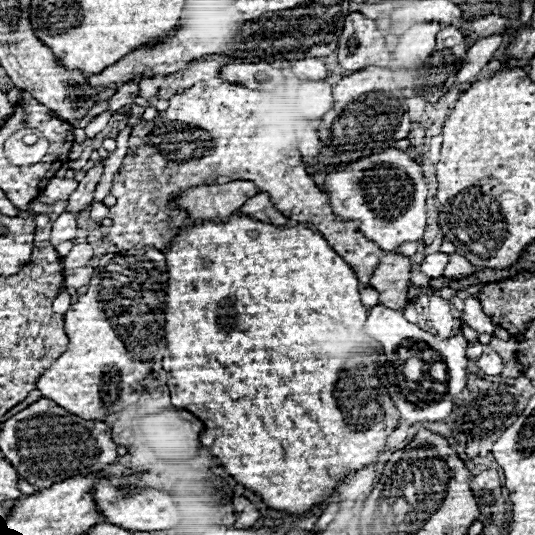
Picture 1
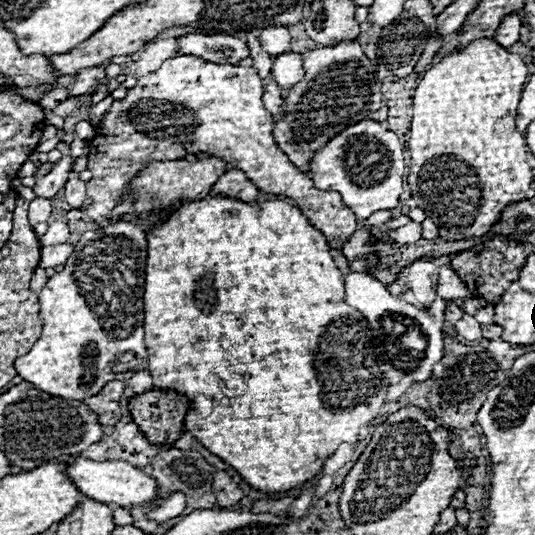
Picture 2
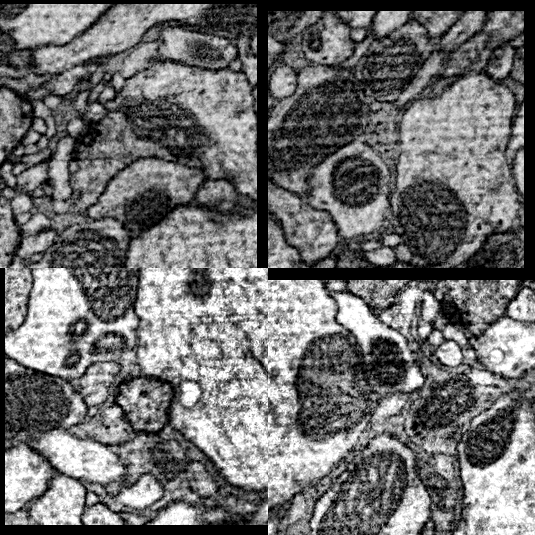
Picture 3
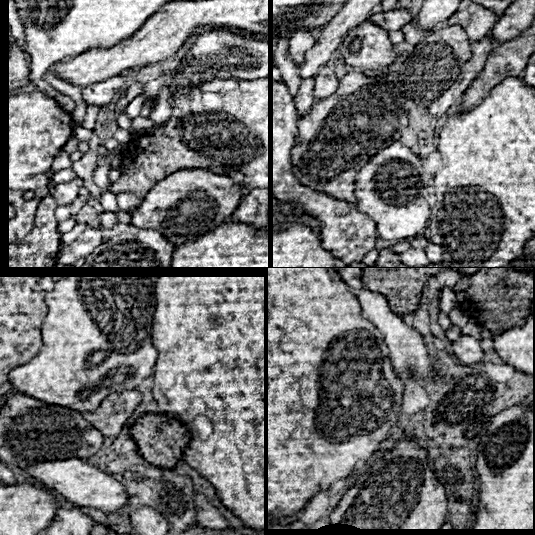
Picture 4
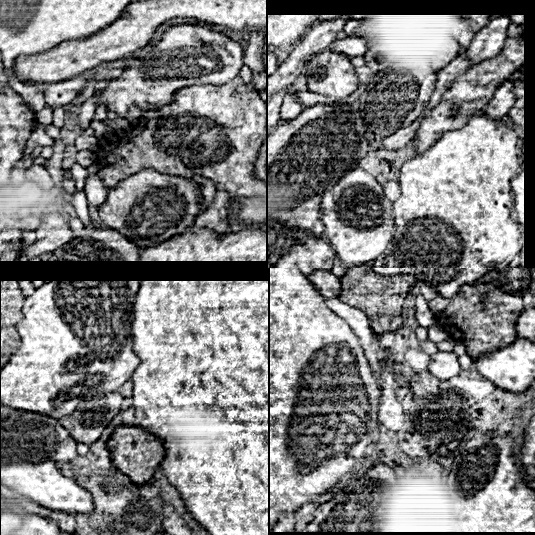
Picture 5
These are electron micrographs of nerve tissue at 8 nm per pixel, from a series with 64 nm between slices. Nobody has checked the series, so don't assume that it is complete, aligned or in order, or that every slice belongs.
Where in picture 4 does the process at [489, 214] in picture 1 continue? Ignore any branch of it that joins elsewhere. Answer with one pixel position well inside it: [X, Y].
[494, 194]

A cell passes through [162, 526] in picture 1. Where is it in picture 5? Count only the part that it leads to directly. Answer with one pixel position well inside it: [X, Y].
[43, 483]

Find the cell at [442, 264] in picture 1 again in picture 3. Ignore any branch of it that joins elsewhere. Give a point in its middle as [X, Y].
[385, 256]

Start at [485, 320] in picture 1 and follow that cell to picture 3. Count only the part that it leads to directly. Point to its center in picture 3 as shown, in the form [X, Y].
[432, 310]

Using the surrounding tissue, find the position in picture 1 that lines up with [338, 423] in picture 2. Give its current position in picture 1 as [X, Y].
[355, 453]

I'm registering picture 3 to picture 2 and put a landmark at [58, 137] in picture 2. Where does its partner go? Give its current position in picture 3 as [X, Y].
[45, 128]

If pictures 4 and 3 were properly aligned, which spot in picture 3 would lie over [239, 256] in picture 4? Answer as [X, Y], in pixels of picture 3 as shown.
[197, 248]

